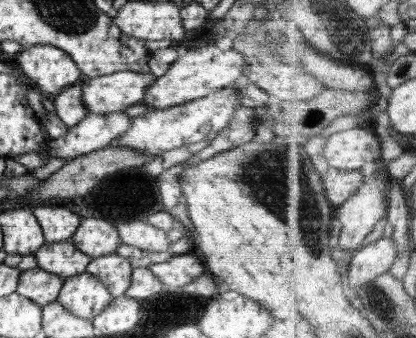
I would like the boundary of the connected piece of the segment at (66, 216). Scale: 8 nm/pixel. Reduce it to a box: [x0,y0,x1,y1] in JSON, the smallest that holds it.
[33,208,80,243]

